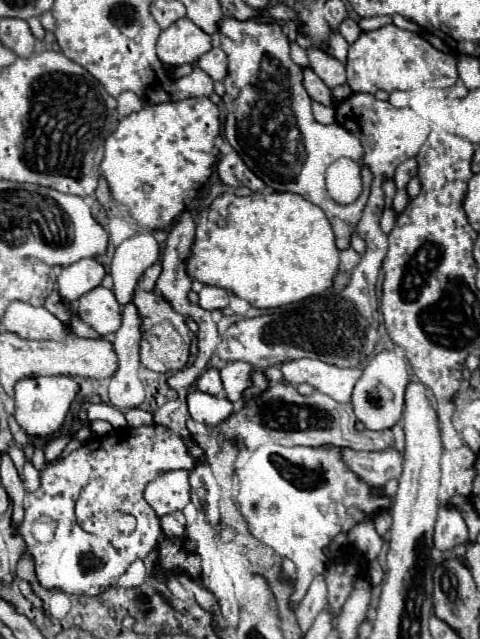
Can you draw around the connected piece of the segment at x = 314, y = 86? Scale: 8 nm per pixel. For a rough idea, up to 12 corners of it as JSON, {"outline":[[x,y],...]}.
{"outline":[[305,69],[305,89],[313,101],[333,107],[329,87]]}

